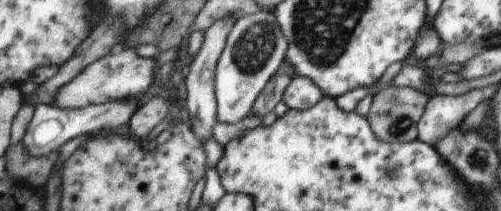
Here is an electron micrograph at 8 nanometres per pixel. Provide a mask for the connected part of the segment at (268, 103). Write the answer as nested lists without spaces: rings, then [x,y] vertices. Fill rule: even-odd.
[[[284,60],[283,64],[279,66],[278,72],[267,82],[266,88],[259,94],[250,113],[264,117],[268,112],[274,110],[276,104],[282,101],[283,92],[294,76],[296,76],[294,67]]]

